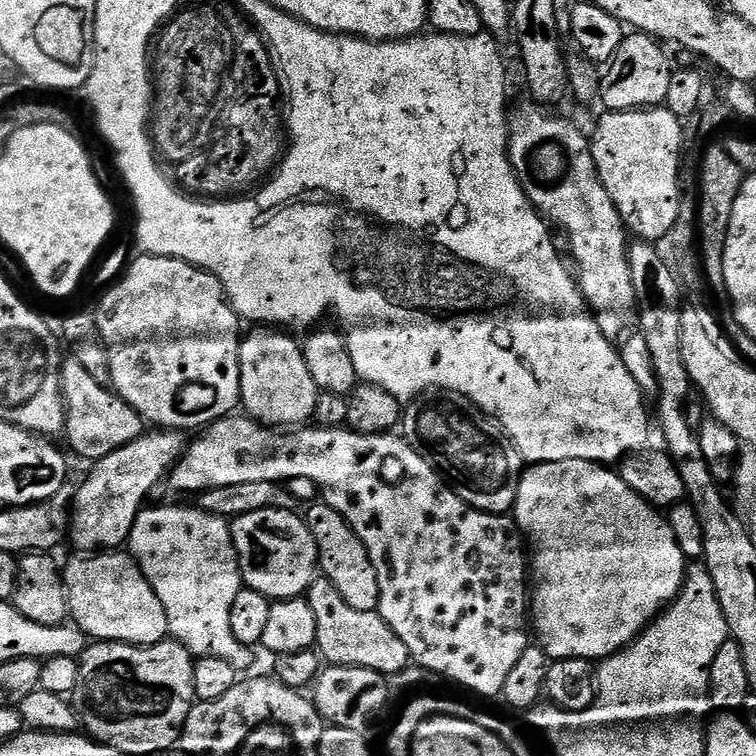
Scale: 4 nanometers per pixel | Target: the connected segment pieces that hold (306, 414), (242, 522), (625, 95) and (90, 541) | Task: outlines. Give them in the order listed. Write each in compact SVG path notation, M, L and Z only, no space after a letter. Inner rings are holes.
M260 326L252 332L243 337L240 342L240 403L242 405L243 411L247 415L251 416L252 419L259 422L259 424L267 424L271 427L278 428L281 430L291 429L293 426L304 426L312 420L312 415L314 414L314 406L318 402L320 397L320 389L317 388L314 378L310 378L310 369L306 367L306 358L304 357L304 349L302 347L301 341L299 339L295 340L295 335L289 334L284 330L277 330L272 326Z
M267 508L254 510L254 514L242 514L231 521L232 546L236 550L236 560L240 564L240 575L247 587L267 596L272 602L295 600L303 597L313 580L318 576L318 546L314 534L310 534L308 521L303 515L295 516L295 511L287 508Z
M643 32L625 35L622 46L612 56L600 81L598 100L610 112L632 112L636 108L654 108L664 104L670 88L674 65L663 52L661 41Z
M148 430L134 442L106 454L106 458L95 461L88 472L88 477L75 489L70 509L70 544L84 554L95 554L101 550L120 550L127 545L128 535L136 521L144 500L152 492L152 487L160 479L171 473L173 464L179 460L186 447L185 433L180 430Z

